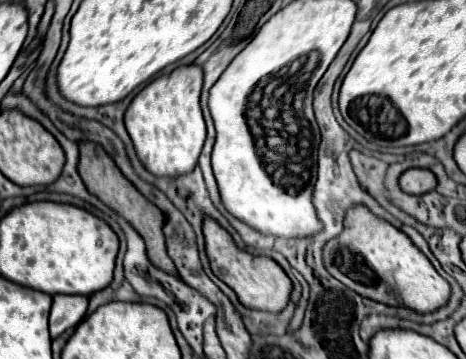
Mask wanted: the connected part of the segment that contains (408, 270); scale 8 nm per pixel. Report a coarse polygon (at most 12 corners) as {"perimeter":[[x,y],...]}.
{"perimeter":[[364,204],[324,244],[326,270],[388,306],[432,312],[450,284]]}

